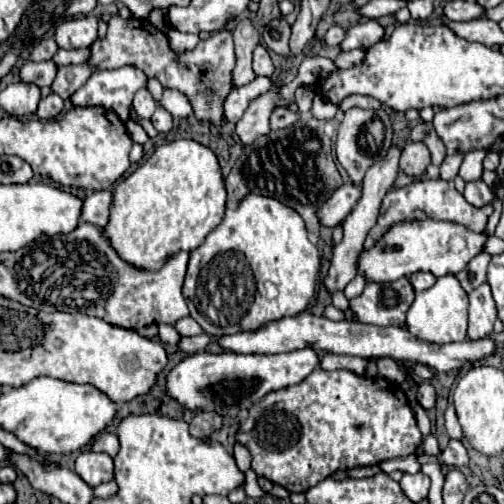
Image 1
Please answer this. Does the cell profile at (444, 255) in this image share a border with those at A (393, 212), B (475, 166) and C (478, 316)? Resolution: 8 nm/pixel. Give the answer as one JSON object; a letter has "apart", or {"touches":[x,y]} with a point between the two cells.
{"A":{"touches":[423,219]},"B":"apart","C":"apart"}

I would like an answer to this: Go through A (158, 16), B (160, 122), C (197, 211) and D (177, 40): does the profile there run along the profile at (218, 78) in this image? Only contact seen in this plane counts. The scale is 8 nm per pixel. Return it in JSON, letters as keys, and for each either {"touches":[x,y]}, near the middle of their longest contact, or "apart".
{"A":{"touches":[156,26]},"B":"apart","C":"apart","D":{"touches":[179,51]}}

